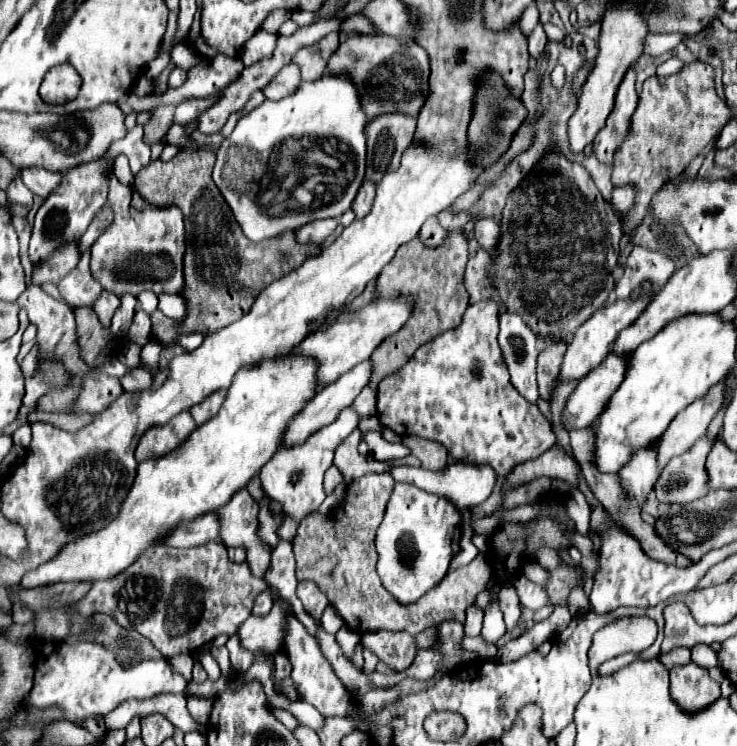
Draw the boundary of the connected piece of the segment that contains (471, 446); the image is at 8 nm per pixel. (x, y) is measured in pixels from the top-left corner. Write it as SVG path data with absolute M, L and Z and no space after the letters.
M497 302L471 304L457 328L423 344L409 362L377 386L377 418L397 435L413 434L443 444L457 462L487 464L507 476L517 464L539 458L555 444L551 424L509 382L497 344Z

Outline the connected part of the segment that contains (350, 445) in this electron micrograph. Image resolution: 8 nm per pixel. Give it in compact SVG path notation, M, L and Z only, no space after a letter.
M355 430L349 438L345 438L345 442L337 448L337 454L335 454L335 466L343 474L345 484L351 484L353 480L361 478L361 474L389 472L393 468L391 462L377 462L373 458L369 462L369 458L357 452L357 446L359 446L359 430Z

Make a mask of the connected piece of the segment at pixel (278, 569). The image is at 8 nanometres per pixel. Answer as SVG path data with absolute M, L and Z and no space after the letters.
M281 540L275 546L275 550L271 552L271 564L269 564L263 580L267 582L269 588L273 588L277 592L279 598L285 598L291 602L295 616L305 626L309 634L315 637L317 631L315 620L309 614L305 614L301 600L295 596L297 578L295 578L295 558L293 558L291 542Z

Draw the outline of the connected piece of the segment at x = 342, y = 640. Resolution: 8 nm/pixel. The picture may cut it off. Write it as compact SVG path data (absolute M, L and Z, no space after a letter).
M343 626L337 634L337 644L343 648L343 653L347 658L351 658L353 655L353 648L359 644L359 634L353 634L353 630L349 630L349 626Z

